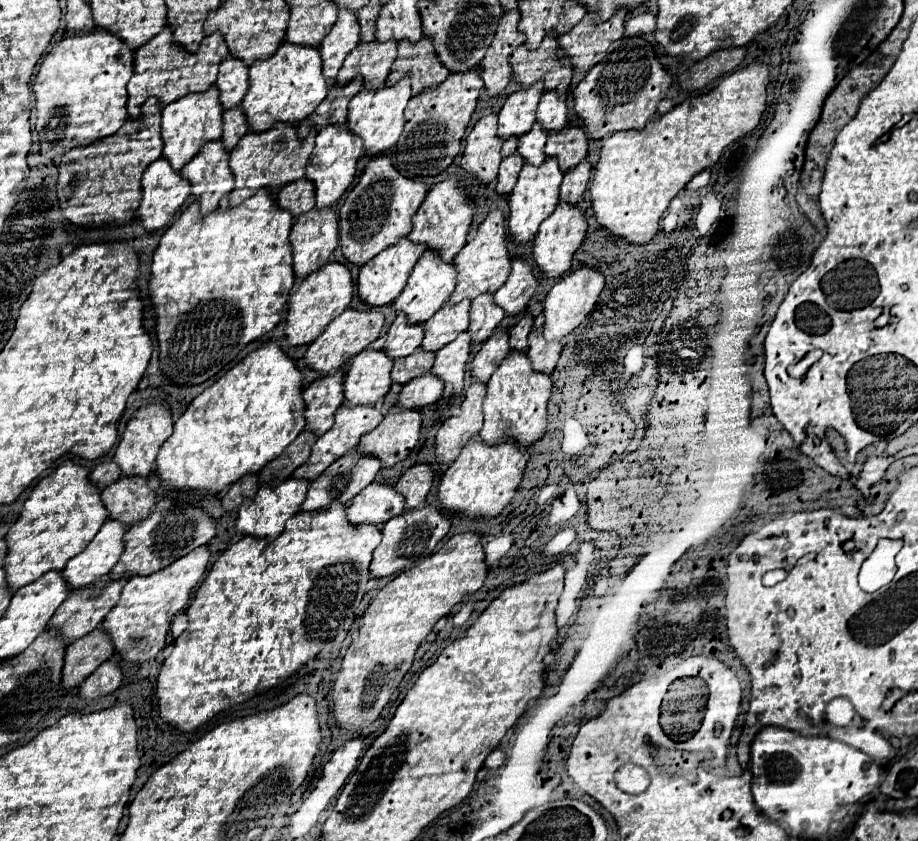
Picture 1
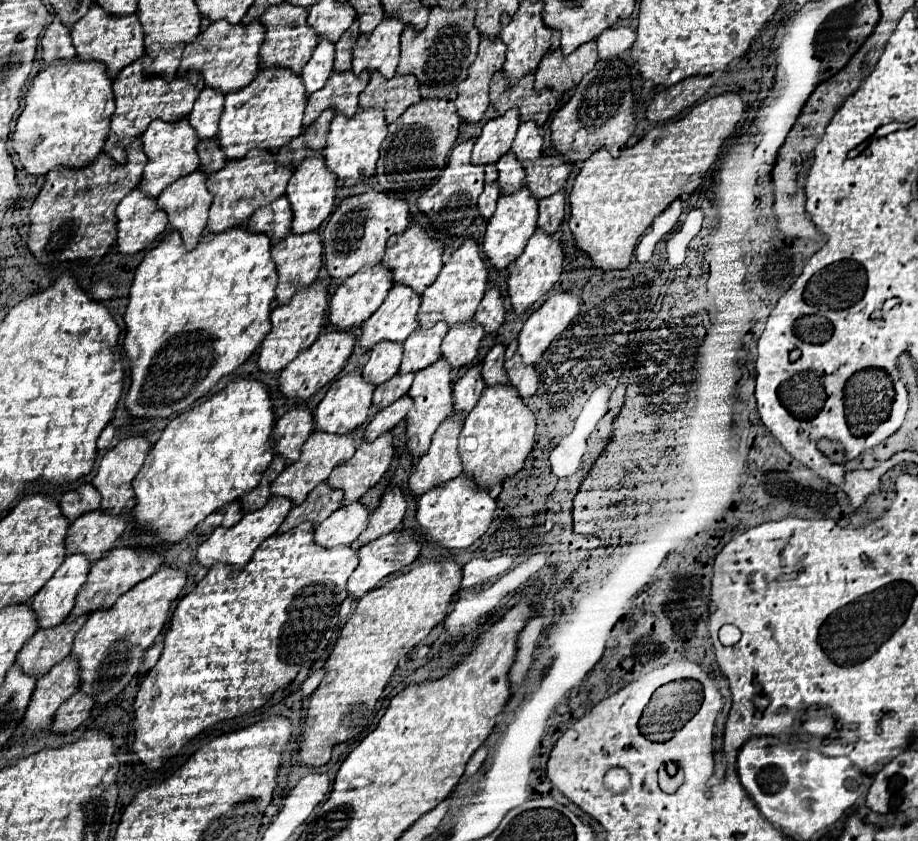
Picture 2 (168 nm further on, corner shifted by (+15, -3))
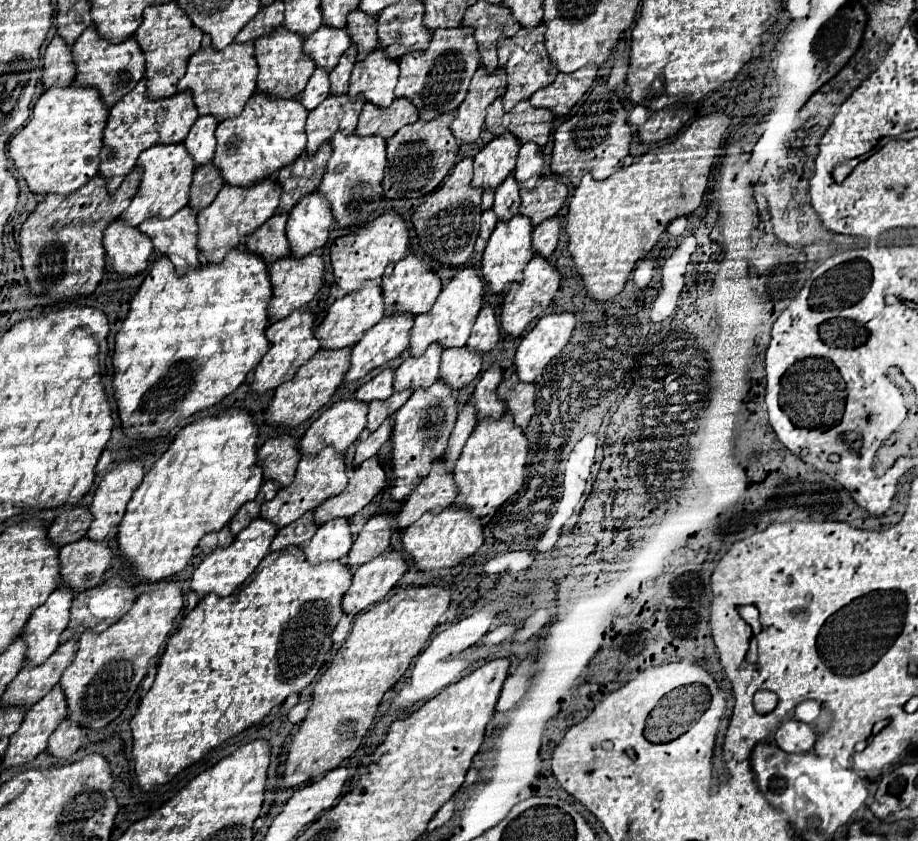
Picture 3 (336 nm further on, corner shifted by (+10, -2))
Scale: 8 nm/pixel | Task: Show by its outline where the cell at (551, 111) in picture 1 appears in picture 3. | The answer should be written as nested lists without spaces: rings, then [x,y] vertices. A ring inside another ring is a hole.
[[[524,142],[520,146],[520,154],[518,154],[518,164],[514,170],[514,176],[518,180],[520,186],[532,188],[536,178],[540,178],[544,168],[544,158],[540,154],[540,148],[534,142]]]

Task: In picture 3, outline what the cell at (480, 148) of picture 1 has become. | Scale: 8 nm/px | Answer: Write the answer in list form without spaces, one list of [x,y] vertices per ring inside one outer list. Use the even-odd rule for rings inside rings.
[[[464,158],[454,166],[452,174],[446,176],[442,184],[426,196],[426,202],[420,204],[412,214],[412,224],[416,228],[422,250],[442,264],[466,264],[480,230],[480,198],[482,188],[472,186],[472,158]]]

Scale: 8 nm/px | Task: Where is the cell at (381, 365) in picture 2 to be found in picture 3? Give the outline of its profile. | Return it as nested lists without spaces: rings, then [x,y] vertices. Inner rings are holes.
[[[386,366],[380,374],[376,374],[370,382],[362,384],[356,390],[356,398],[364,400],[364,402],[372,402],[372,400],[386,400],[392,392],[394,392],[394,368]]]

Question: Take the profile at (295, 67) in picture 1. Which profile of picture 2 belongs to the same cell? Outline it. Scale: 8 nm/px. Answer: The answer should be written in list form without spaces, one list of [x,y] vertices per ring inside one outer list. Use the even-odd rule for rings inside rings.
[[[289,69],[259,71],[259,75],[247,87],[225,95],[217,141],[227,161],[243,159],[251,149],[265,149],[275,153],[277,149],[285,147],[285,143],[301,135],[301,119],[305,105],[305,87],[299,75]]]

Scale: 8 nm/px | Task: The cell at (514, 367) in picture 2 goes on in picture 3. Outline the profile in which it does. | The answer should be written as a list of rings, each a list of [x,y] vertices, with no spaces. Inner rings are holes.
[[[512,372],[498,387],[498,396],[506,402],[506,410],[514,416],[514,424],[526,428],[530,416],[534,414],[534,382],[518,382],[516,372]]]

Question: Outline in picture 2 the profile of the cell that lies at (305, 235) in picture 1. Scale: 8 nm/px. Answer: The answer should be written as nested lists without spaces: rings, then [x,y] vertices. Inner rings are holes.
[[[317,231],[289,235],[271,249],[271,259],[277,267],[277,303],[285,305],[297,289],[313,285],[323,265],[323,243]]]

